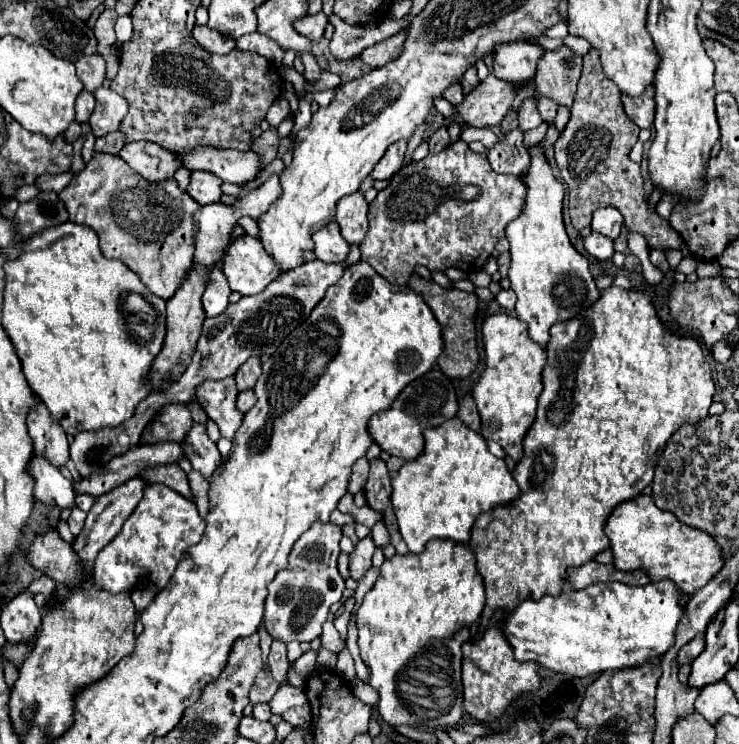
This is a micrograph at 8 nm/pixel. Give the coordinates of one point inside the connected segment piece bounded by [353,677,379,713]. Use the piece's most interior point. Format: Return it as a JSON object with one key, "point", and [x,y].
{"point":[363,691]}

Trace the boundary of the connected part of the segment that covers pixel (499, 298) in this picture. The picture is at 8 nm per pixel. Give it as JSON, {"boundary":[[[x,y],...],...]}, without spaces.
{"boundary":[[[500,290],[500,292],[496,294],[496,302],[498,302],[504,310],[512,312],[512,310],[514,310],[514,304],[516,304],[516,294],[514,294],[512,290]]]}

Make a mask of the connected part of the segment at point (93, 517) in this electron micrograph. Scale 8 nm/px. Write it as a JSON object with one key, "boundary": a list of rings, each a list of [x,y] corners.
{"boundary":[[[136,476],[136,478],[132,478],[132,480],[124,482],[124,484],[120,484],[118,488],[114,488],[114,490],[110,490],[110,492],[106,492],[106,494],[102,494],[102,496],[96,498],[94,506],[90,508],[90,512],[88,512],[88,516],[86,516],[86,524],[84,524],[82,532],[80,532],[80,534],[74,538],[74,542],[72,542],[74,552],[78,554],[78,558],[82,560],[82,564],[86,564],[86,572],[90,572],[90,576],[92,576],[92,570],[94,570],[96,554],[98,554],[106,544],[110,544],[110,540],[120,532],[120,528],[122,528],[122,524],[126,522],[126,518],[134,512],[134,508],[136,508],[138,502],[142,500],[144,486],[146,486],[146,482]]]}

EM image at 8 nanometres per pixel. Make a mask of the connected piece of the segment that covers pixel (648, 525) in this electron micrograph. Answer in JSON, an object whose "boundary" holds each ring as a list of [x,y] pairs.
{"boundary":[[[636,496],[614,508],[608,516],[604,532],[610,540],[616,570],[644,570],[652,582],[672,580],[676,588],[686,594],[694,594],[698,588],[710,582],[722,568],[718,544],[706,532],[690,528],[670,512],[656,508],[652,496]]]}

